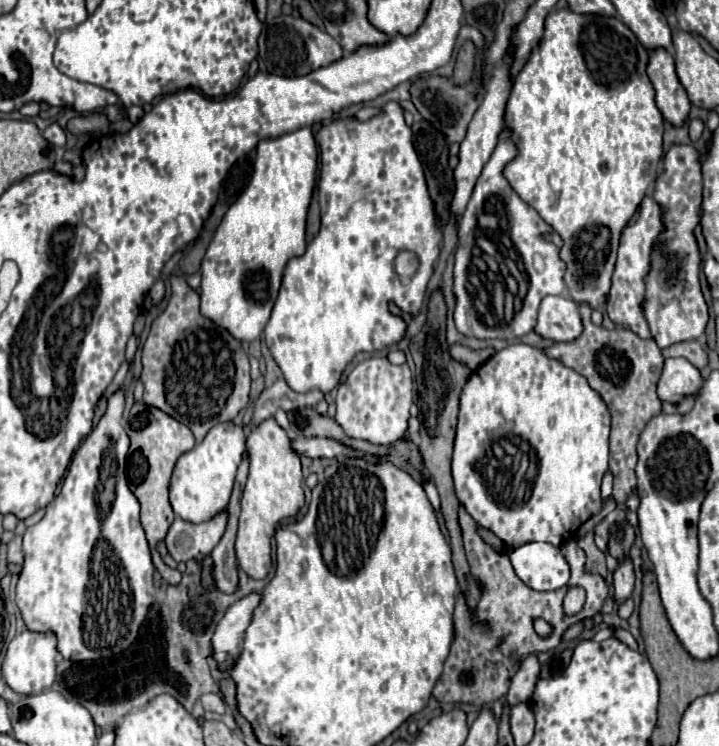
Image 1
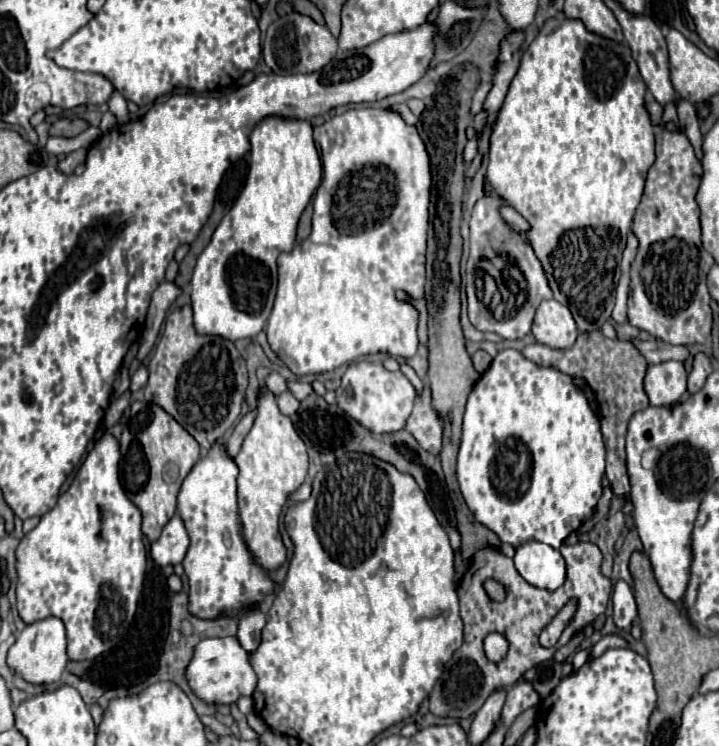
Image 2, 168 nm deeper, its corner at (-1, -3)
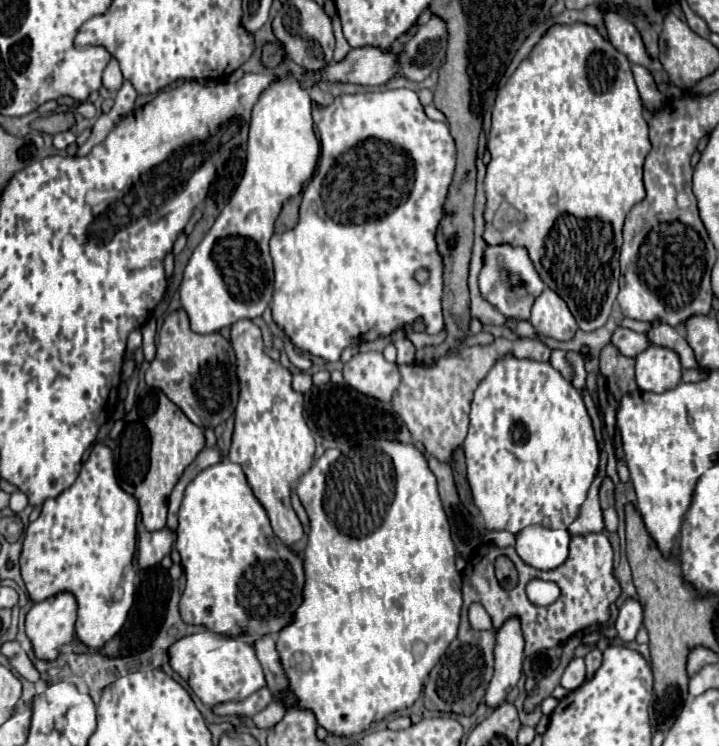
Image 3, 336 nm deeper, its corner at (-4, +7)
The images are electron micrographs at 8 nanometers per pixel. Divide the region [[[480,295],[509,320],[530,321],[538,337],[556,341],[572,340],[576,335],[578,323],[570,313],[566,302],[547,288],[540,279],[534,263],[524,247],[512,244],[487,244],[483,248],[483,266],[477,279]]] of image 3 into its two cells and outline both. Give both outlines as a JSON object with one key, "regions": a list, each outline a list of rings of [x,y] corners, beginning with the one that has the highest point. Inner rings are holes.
{"regions":[[[[487,244],[483,248],[483,266],[477,279],[480,295],[509,320],[527,322],[530,319],[532,306],[536,297],[547,288],[540,279],[534,263],[524,247],[513,247],[512,244]]],[[[545,288],[536,297],[529,321],[538,337],[556,341],[572,340],[579,330],[566,302],[551,288]]]]}

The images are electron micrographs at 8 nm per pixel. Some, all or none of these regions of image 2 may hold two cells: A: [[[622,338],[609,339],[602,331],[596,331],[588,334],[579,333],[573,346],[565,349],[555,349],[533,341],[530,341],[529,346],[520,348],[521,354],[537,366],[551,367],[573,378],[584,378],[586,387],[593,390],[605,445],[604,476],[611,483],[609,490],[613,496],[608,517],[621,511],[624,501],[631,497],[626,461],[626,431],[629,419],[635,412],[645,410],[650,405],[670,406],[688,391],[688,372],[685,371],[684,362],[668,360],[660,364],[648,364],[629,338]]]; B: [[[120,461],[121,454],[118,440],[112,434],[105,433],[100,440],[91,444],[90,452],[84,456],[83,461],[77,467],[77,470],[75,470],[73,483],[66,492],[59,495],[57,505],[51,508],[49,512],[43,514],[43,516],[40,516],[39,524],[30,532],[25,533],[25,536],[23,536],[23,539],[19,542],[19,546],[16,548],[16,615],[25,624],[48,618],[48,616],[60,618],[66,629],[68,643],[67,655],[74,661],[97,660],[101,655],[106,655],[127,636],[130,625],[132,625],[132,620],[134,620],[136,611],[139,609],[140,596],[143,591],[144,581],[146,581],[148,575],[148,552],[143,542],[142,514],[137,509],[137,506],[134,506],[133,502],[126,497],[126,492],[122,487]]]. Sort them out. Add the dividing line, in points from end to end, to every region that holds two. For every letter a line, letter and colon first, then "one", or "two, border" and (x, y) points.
A: two, border (648, 364), (644, 374), (643, 389), (650, 404)
B: one

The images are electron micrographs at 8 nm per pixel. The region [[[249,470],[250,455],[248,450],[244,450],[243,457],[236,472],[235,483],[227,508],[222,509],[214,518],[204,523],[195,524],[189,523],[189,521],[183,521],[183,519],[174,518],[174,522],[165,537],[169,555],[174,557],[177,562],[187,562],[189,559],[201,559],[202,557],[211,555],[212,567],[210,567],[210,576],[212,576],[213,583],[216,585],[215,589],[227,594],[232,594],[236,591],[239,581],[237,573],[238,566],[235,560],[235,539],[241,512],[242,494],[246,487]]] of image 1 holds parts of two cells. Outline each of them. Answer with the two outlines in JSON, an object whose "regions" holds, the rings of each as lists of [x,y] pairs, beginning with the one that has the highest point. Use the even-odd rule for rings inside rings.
{"regions":[[[[248,450],[243,451],[243,457],[236,472],[235,483],[230,496],[228,509],[228,526],[226,532],[218,545],[212,551],[212,567],[210,567],[210,576],[215,589],[227,594],[236,591],[238,585],[238,566],[235,560],[235,539],[237,536],[237,528],[239,516],[241,512],[241,500],[246,480],[250,470],[250,455]]],[[[227,508],[204,523],[195,524],[174,518],[165,537],[169,555],[177,562],[187,562],[189,559],[201,559],[211,555],[226,532],[226,526],[228,526]]]]}

